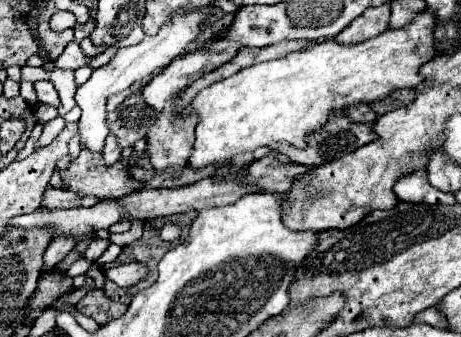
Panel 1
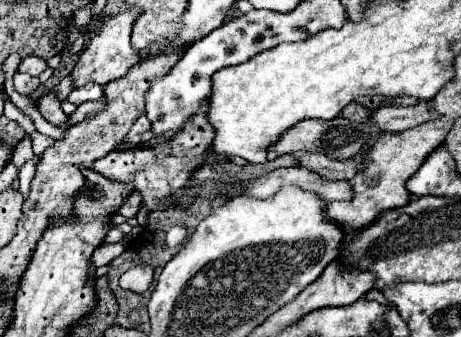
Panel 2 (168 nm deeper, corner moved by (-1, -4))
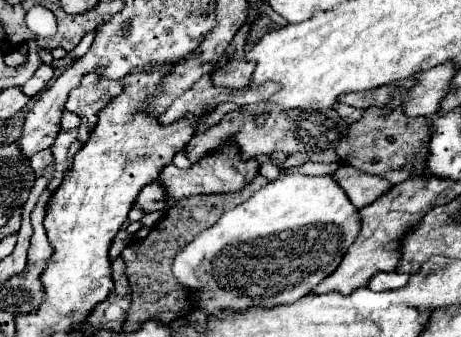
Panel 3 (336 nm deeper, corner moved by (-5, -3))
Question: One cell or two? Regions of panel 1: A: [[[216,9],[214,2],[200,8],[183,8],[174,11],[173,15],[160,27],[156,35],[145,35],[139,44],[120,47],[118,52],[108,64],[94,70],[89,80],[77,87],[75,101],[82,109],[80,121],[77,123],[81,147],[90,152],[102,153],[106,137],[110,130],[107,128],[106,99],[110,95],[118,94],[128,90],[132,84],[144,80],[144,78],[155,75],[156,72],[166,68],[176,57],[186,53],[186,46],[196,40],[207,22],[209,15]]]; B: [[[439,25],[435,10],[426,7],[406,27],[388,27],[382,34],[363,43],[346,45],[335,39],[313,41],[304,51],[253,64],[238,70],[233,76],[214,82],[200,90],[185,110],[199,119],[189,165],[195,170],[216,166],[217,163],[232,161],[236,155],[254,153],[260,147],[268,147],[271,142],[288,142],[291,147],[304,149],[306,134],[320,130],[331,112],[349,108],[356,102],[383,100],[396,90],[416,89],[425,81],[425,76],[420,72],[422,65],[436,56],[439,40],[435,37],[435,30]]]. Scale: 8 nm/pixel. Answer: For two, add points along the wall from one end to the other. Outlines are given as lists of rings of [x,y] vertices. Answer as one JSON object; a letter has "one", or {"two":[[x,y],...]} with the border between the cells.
{"A":"one","B":"one"}

